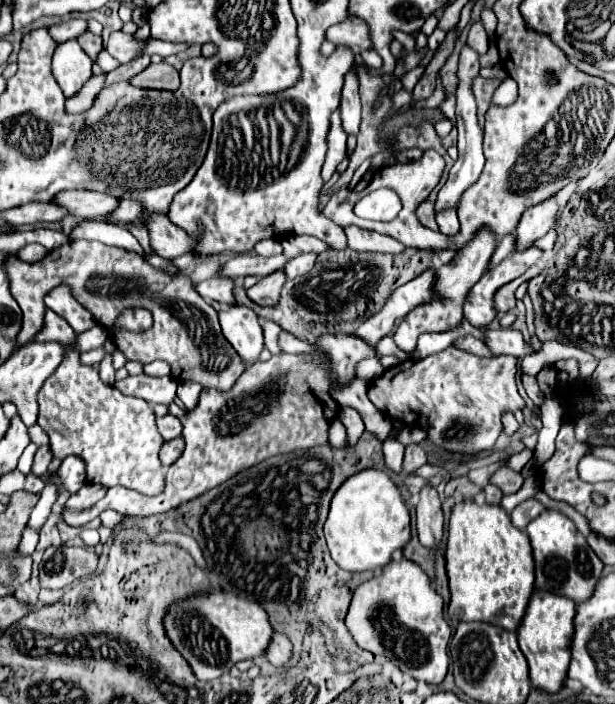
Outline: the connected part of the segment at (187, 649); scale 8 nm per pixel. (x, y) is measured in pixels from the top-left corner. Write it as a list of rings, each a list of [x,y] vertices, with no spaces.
[[[221,589],[197,593],[169,605],[163,617],[163,629],[199,681],[213,681],[227,673],[235,663],[263,655],[273,635],[267,613],[259,603],[235,597]]]

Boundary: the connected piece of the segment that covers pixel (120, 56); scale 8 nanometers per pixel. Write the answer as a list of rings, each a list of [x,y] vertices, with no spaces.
[[[123,31],[111,33],[107,41],[107,51],[121,63],[131,63],[143,49],[147,41],[145,39],[135,39],[133,35],[127,35]]]

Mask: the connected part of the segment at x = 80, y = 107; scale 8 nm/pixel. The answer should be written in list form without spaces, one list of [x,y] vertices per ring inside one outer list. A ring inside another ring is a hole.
[[[103,75],[91,77],[75,97],[67,99],[65,111],[67,111],[67,113],[73,113],[73,115],[75,115],[75,113],[85,113],[85,111],[93,105],[93,101],[95,101],[97,93],[101,91],[103,83],[105,83],[105,77],[103,77]]]

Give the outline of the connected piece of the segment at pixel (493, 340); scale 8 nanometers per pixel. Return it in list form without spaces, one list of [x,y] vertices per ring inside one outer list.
[[[515,327],[509,329],[485,329],[487,333],[487,345],[493,353],[497,355],[513,355],[513,357],[521,357],[521,355],[531,355],[533,349],[531,345],[527,345],[523,341],[521,331],[517,331]]]

